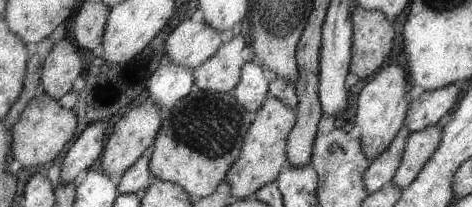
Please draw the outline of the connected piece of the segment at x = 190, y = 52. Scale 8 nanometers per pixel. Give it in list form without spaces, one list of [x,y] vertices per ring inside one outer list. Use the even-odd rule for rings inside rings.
[[[181,22],[165,42],[165,57],[174,64],[193,70],[212,59],[221,48],[222,33],[204,22]]]

